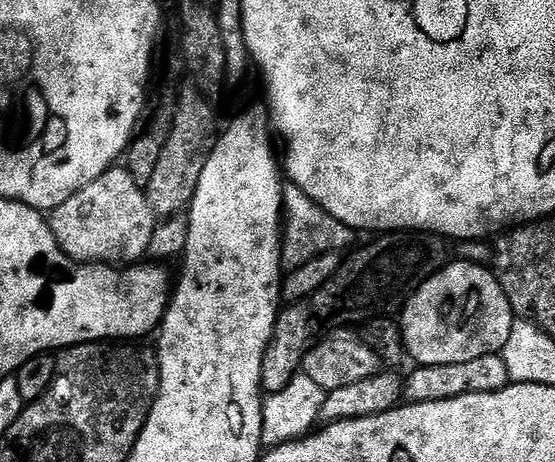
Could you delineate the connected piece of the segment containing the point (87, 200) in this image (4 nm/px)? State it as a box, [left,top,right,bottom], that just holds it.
[50,166,158,258]

